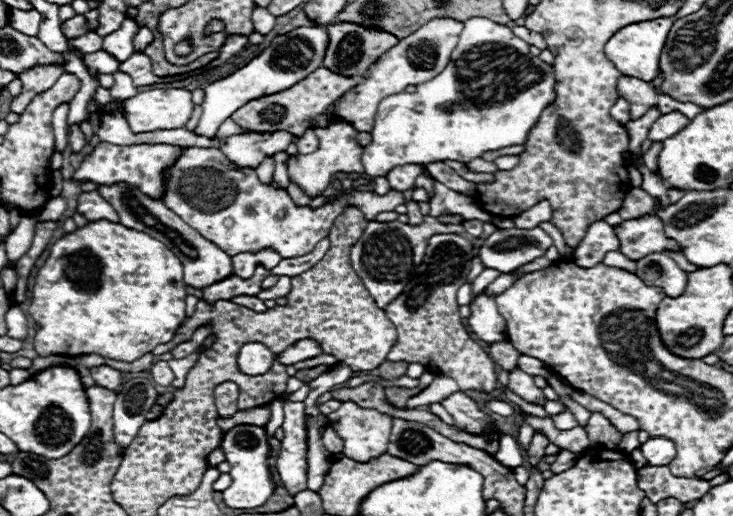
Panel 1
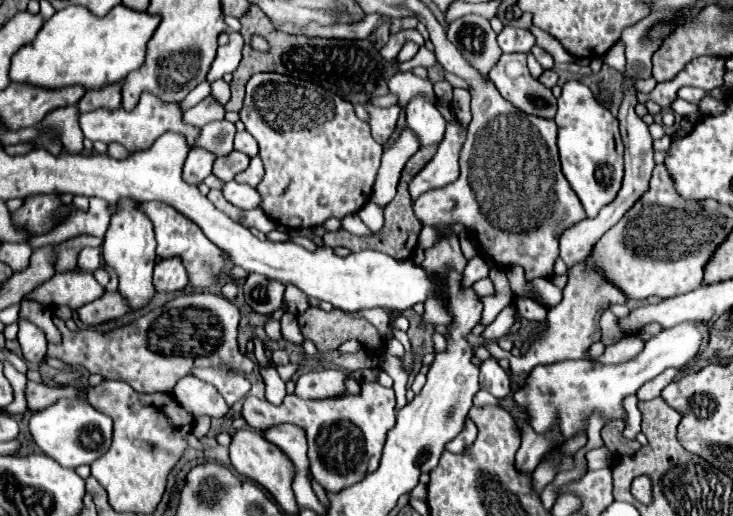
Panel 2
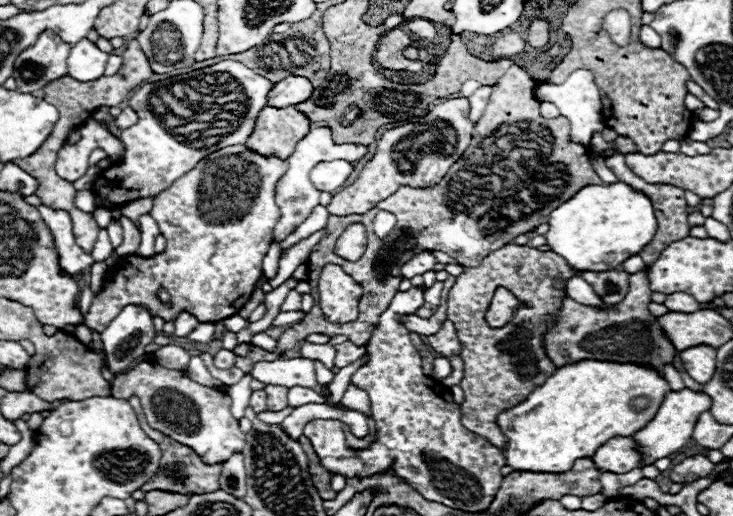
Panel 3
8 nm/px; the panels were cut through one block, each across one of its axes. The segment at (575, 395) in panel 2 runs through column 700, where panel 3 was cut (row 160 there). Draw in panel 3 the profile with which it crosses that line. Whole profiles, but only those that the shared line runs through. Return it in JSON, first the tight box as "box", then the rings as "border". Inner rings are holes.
{"box":[310,160,352,192],"border":[[[332,160],[332,162],[320,162],[310,172],[310,182],[320,192],[332,192],[340,188],[346,178],[352,174],[352,166],[346,160]]]}

